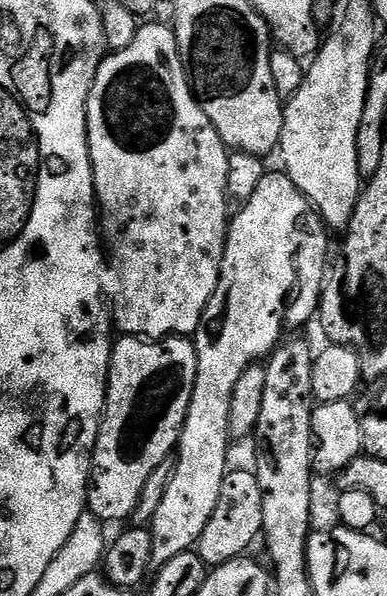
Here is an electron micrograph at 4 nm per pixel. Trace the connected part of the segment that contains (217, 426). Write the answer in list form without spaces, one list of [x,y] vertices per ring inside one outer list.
[[[268,172],[261,180],[260,186],[257,187],[257,192],[253,192],[253,196],[249,196],[249,204],[245,204],[245,208],[238,211],[230,219],[227,228],[227,243],[225,244],[225,252],[223,253],[223,263],[221,264],[221,272],[219,273],[219,283],[209,300],[209,304],[205,308],[205,312],[201,316],[201,324],[195,329],[193,335],[195,351],[197,352],[197,380],[193,388],[193,400],[189,404],[189,412],[185,416],[185,424],[179,437],[177,457],[175,458],[176,468],[172,473],[172,478],[168,482],[164,499],[161,500],[156,514],[149,523],[151,539],[153,540],[153,558],[151,564],[155,568],[169,564],[169,560],[173,560],[173,556],[181,556],[181,552],[195,550],[201,532],[205,532],[205,524],[209,524],[209,516],[213,516],[213,508],[217,508],[217,496],[221,496],[221,480],[225,480],[229,469],[229,463],[227,463],[227,442],[230,443],[232,441],[229,404],[233,400],[233,392],[237,388],[237,380],[241,380],[241,372],[245,372],[245,368],[256,365],[260,360],[266,359],[270,355],[271,351],[279,345],[281,339],[284,337],[283,329],[295,330],[298,326],[305,325],[310,318],[312,321],[316,317],[319,308],[319,299],[323,297],[325,279],[329,274],[329,271],[327,271],[328,227],[325,225],[323,219],[319,217],[318,210],[299,191],[297,184],[293,184],[293,180],[287,173],[278,173]]]

